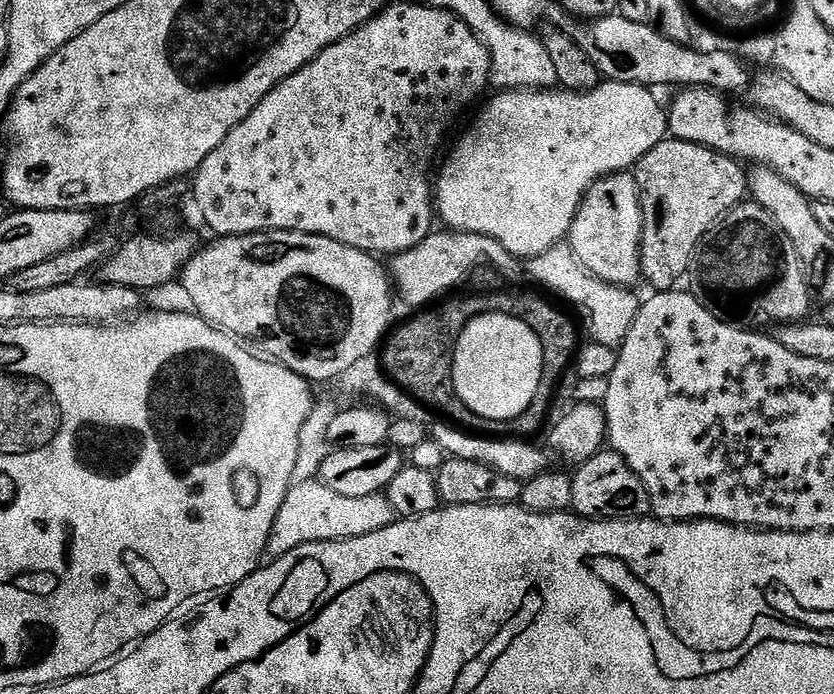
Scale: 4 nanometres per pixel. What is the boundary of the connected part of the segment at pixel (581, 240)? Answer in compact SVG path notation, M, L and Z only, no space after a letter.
M617 174L607 176L593 184L580 203L579 210L572 223L572 229L566 237L572 255L577 264L590 276L604 281L609 286L632 286L641 279L640 271L640 236L644 232L644 215L640 209L640 190L636 187L636 178L632 174Z

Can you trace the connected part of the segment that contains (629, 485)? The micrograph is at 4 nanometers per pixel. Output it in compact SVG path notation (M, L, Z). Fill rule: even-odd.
M602 450L585 464L579 465L572 476L572 506L575 515L602 520L635 520L649 515L648 495L642 482L617 452Z

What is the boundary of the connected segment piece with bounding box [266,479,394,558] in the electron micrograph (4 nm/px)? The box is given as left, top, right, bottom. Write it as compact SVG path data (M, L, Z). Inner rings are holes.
M314 479L303 483L302 486L289 488L274 518L272 532L266 538L266 552L269 557L279 558L298 546L306 546L312 542L358 538L374 534L392 523L392 509L389 508L385 495L342 498L342 494L334 494L334 490L321 484L319 479Z

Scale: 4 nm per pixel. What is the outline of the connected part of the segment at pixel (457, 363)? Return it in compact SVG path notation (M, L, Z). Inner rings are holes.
M489 310L485 316L484 313L476 315L475 318L469 320L468 324L461 330L461 334L456 342L456 349L453 354L452 384L456 388L456 397L459 398L462 404L467 406L469 412L473 412L475 416L479 416L481 421L488 422L488 420L505 420L505 422L511 422L518 419L518 417L521 416L534 402L534 398L538 394L538 386L542 382L543 377L544 346L540 343L540 340L534 332L526 326L526 322L522 322L517 316L515 316L515 314Z

